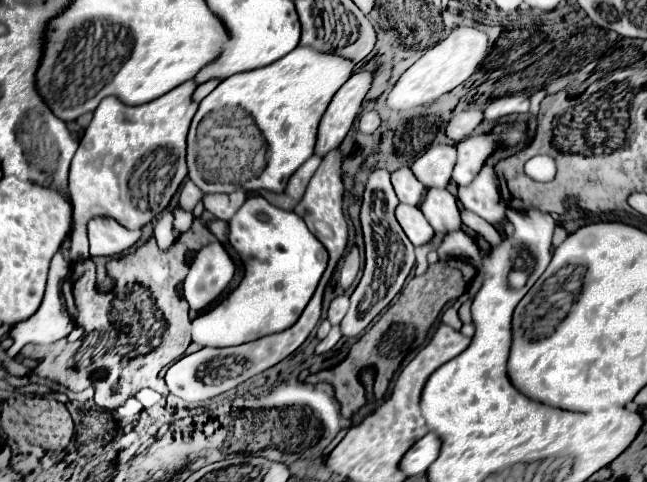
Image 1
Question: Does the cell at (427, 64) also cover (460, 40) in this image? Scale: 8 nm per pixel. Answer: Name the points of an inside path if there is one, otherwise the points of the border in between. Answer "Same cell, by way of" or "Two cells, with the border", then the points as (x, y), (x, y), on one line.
Same cell, by way of (449, 63)

